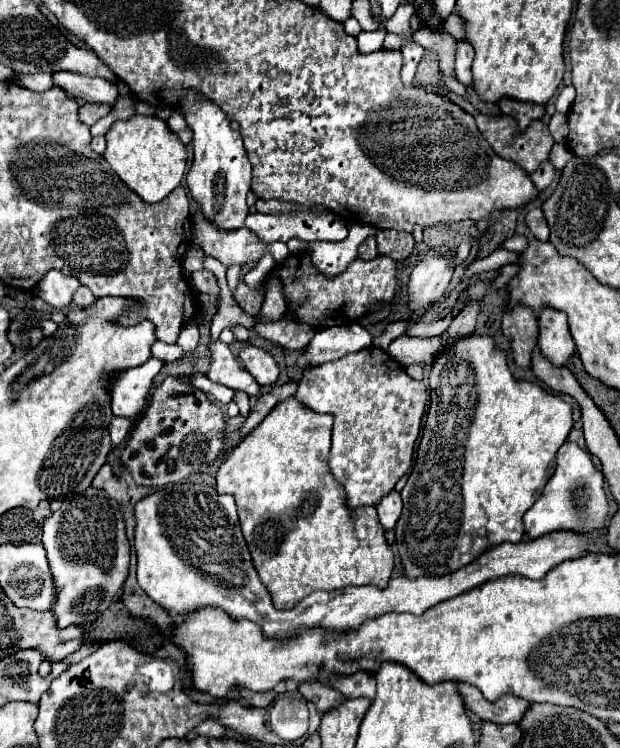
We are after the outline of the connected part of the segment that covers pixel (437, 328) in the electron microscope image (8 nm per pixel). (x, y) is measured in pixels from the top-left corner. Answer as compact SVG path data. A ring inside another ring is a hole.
M452 309L452 311L447 314L447 316L436 322L419 320L414 323L413 321L410 321L405 334L419 337L439 336L447 330L454 319L453 310L454 309Z

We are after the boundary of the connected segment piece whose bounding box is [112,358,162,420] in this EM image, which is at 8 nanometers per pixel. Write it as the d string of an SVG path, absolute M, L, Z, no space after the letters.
M150 358L138 368L130 368L118 376L112 386L112 412L114 416L134 420L146 408L148 394L152 390L152 374L158 374L162 362Z

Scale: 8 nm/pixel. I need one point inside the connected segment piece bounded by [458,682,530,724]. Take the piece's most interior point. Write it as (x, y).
(507, 710)

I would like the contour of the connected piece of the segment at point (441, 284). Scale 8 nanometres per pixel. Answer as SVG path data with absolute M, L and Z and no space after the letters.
M452 256L424 258L416 264L408 280L408 312L412 320L426 318L428 310L438 302L452 278L454 266L450 266Z

